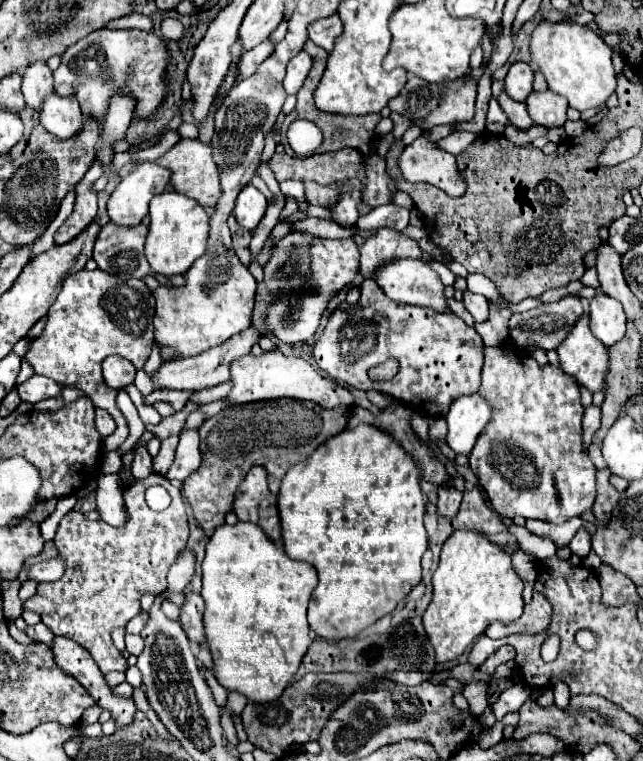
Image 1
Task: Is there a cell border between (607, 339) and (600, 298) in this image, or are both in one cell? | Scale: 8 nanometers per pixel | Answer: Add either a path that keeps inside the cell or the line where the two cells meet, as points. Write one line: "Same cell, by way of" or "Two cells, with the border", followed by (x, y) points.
Same cell, by way of (609, 329)

